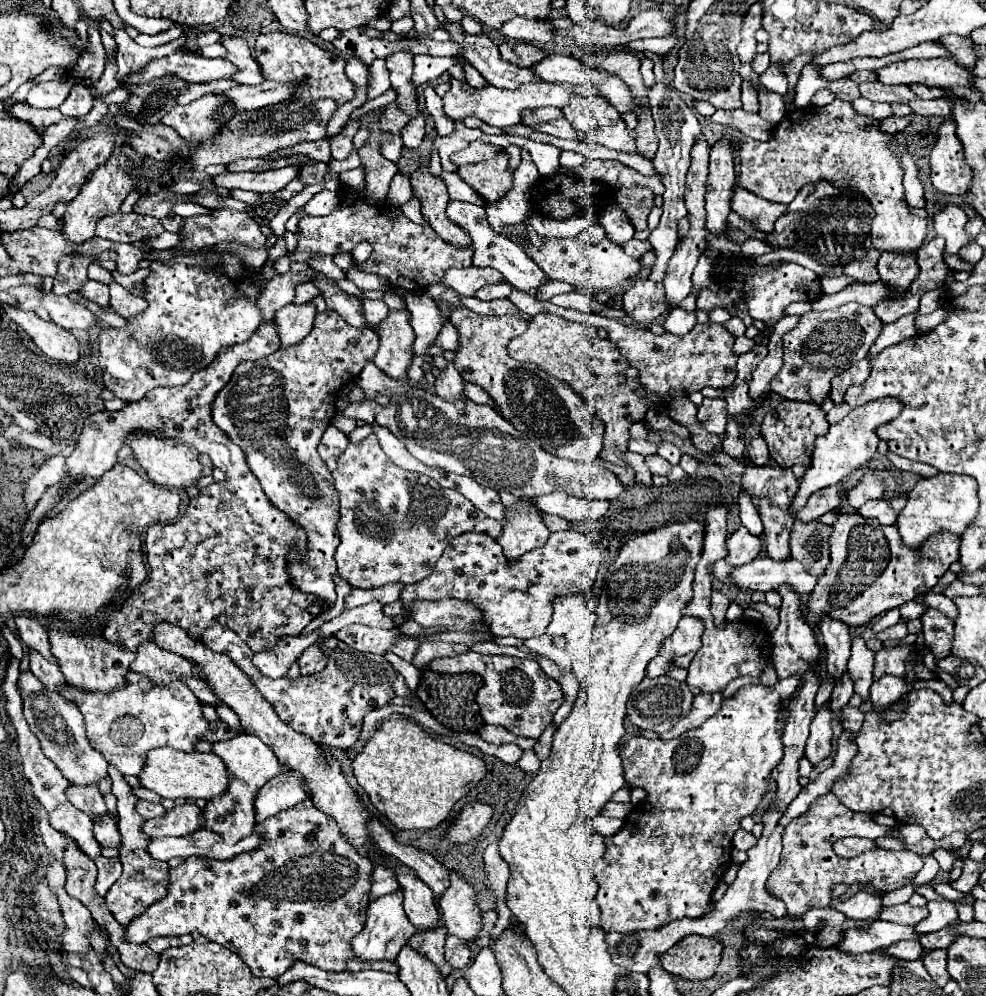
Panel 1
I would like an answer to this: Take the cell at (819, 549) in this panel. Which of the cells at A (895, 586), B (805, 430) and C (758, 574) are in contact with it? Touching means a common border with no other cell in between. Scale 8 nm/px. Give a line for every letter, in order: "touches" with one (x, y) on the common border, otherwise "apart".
A: touches (829, 552)
B: apart
C: touches (804, 567)

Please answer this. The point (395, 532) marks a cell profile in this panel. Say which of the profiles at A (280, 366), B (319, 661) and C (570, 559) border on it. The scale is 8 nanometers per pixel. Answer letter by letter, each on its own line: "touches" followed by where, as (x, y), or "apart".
A: touches (337, 520)
B: apart
C: touches (445, 548)

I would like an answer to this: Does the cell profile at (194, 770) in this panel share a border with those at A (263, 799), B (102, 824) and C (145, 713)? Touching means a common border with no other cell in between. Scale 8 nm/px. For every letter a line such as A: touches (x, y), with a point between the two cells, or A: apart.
A: apart
B: apart
C: touches (160, 747)

